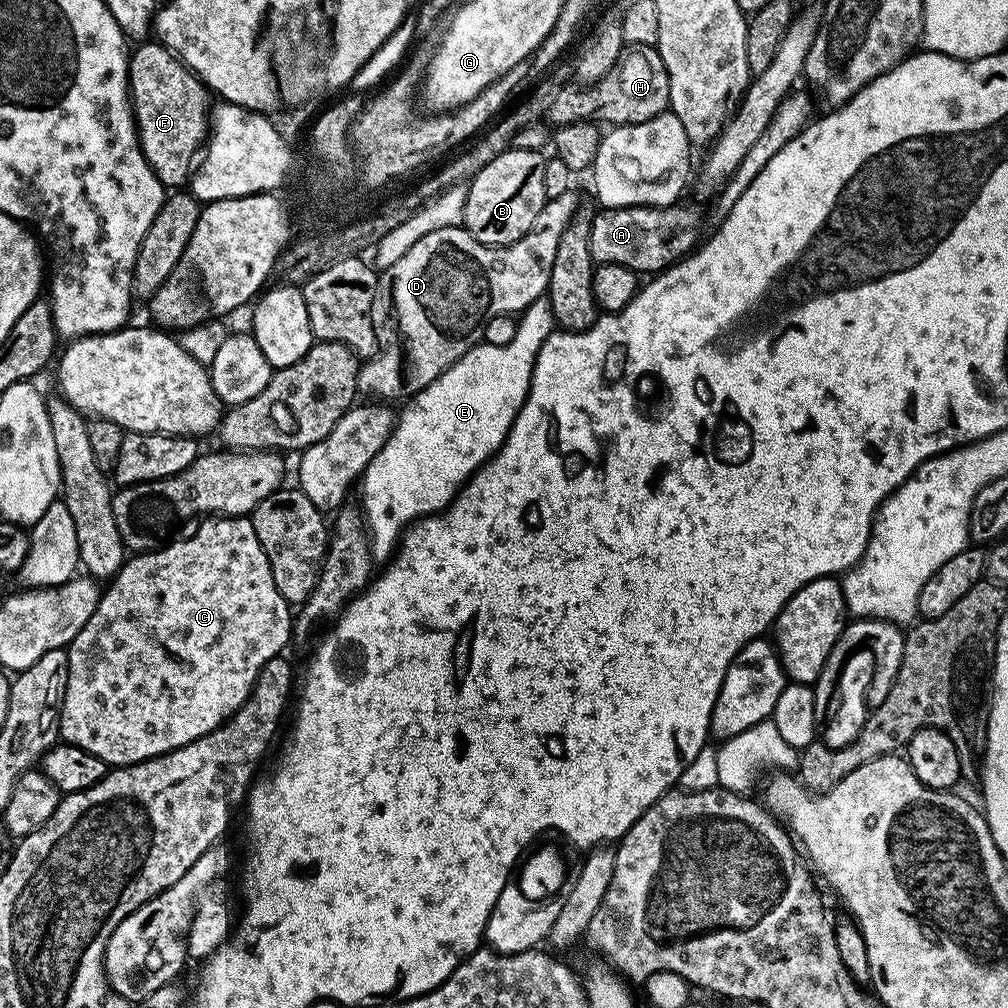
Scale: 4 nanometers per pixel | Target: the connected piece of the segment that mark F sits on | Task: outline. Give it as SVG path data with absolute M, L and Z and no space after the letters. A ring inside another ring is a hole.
M144 42L133 47L128 57L128 91L146 162L165 189L176 190L187 185L194 161L210 131L208 85L169 48L159 42Z

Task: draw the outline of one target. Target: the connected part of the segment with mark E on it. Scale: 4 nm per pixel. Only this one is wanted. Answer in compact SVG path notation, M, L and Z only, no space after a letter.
M541 298L525 308L519 317L514 338L506 346L479 343L456 364L451 364L430 386L415 393L412 401L399 413L396 428L386 446L364 469L364 504L362 511L372 541L372 559L387 562L392 559L404 534L413 520L443 512L452 503L460 489L478 469L504 444L514 418L526 402L536 355L546 338L554 331L552 310L547 299Z

